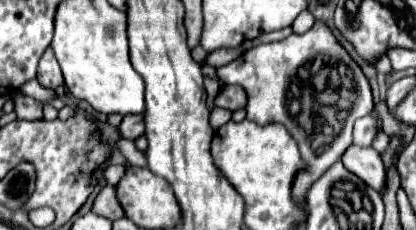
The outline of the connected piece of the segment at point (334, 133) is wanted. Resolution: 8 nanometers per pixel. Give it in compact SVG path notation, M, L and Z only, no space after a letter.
M315 22L305 34L293 32L279 42L247 50L237 60L219 66L217 78L225 84L237 84L247 92L247 120L257 124L281 122L299 144L305 168L293 180L293 202L303 210L311 184L341 160L347 146L351 146L353 122L371 114L375 106L367 76L325 22Z

